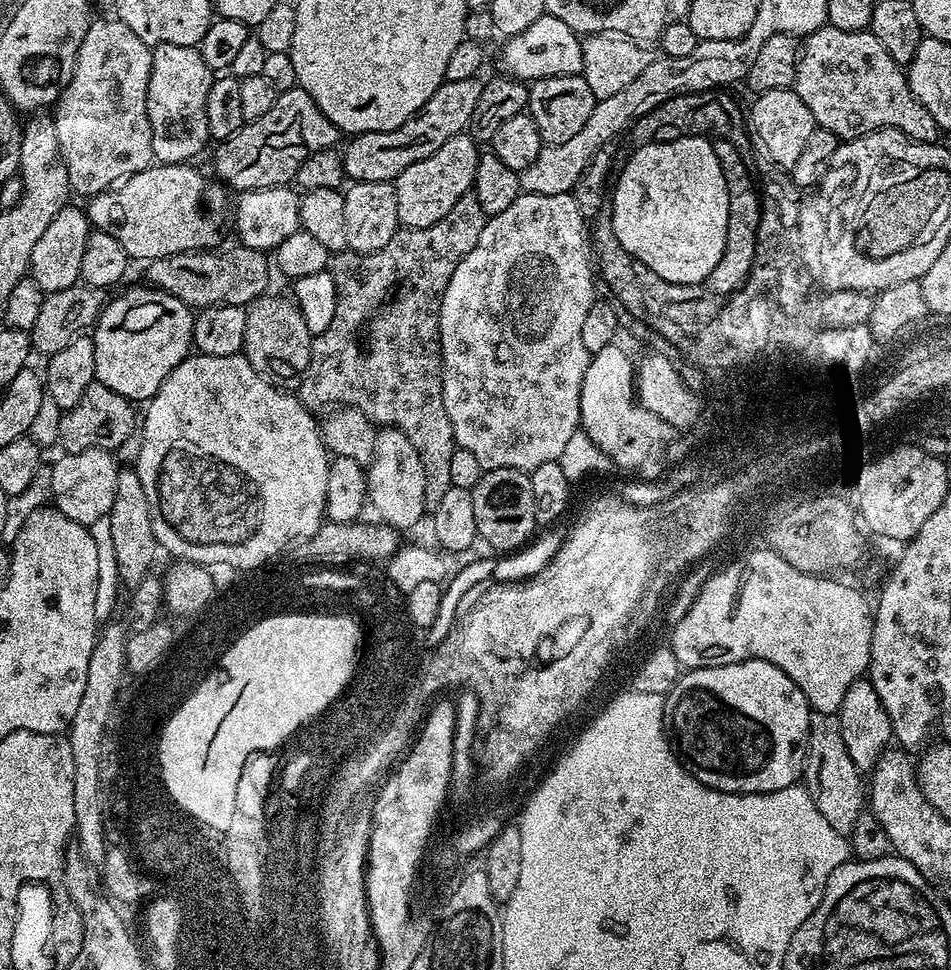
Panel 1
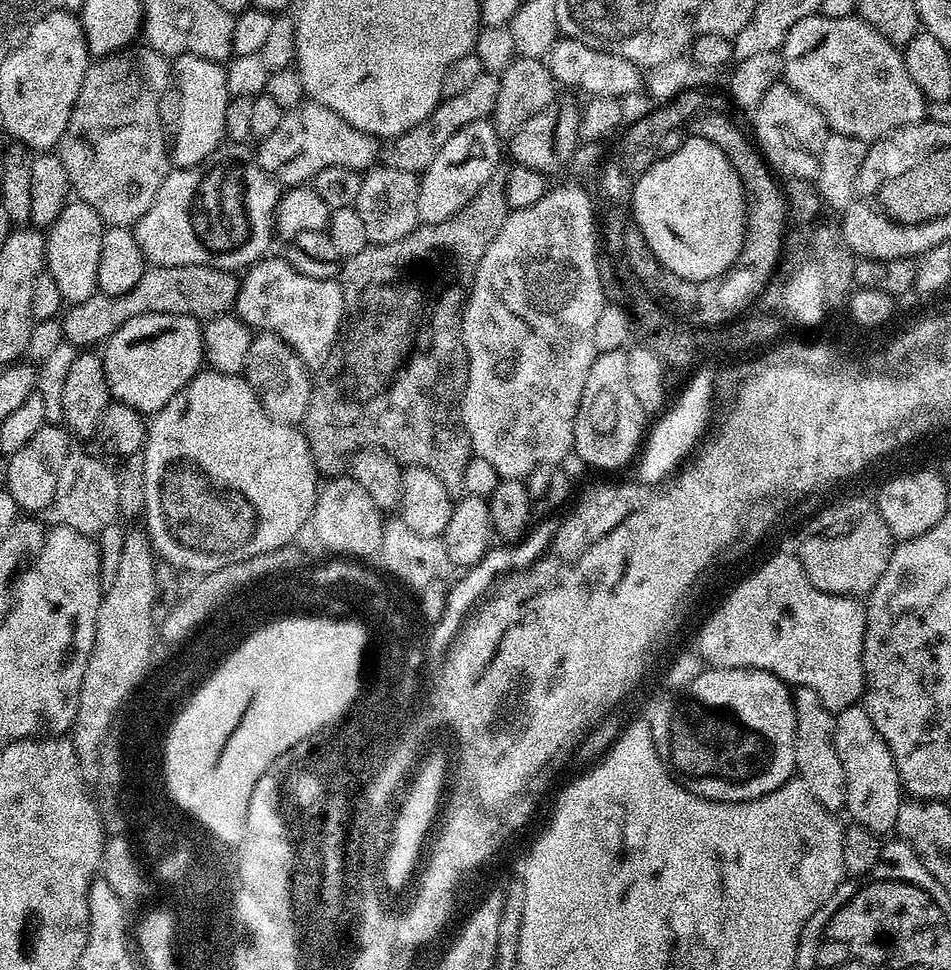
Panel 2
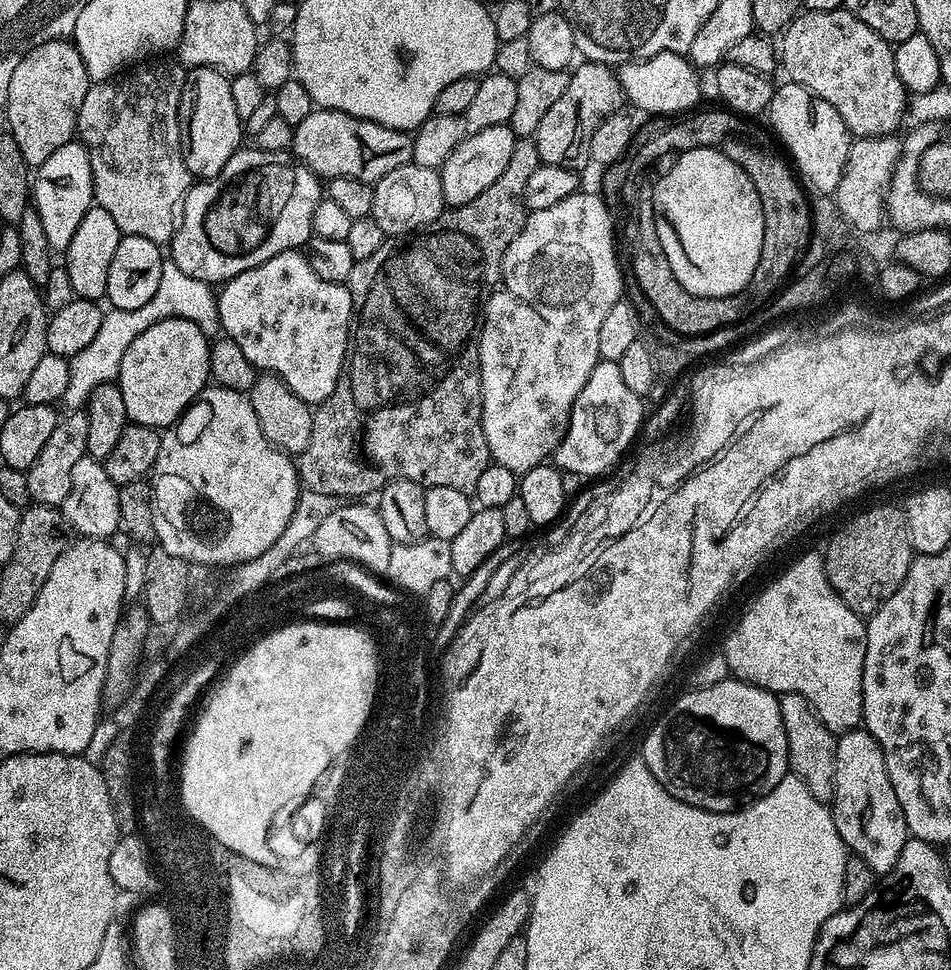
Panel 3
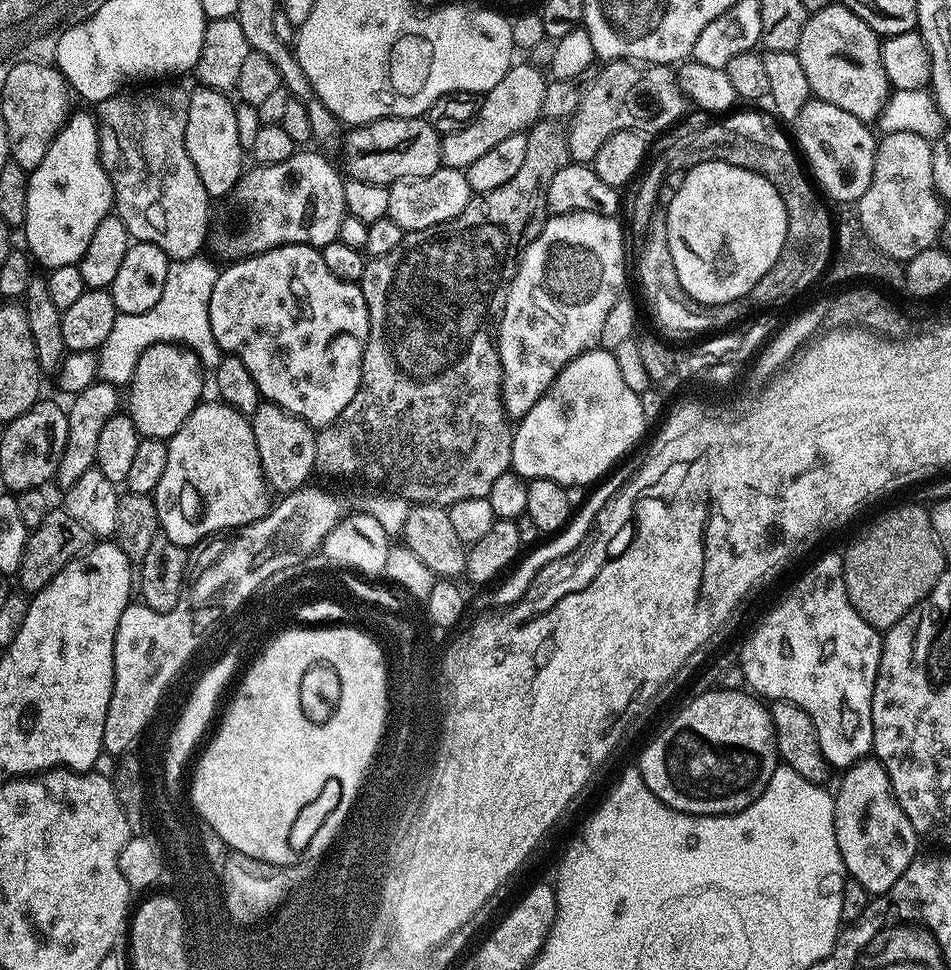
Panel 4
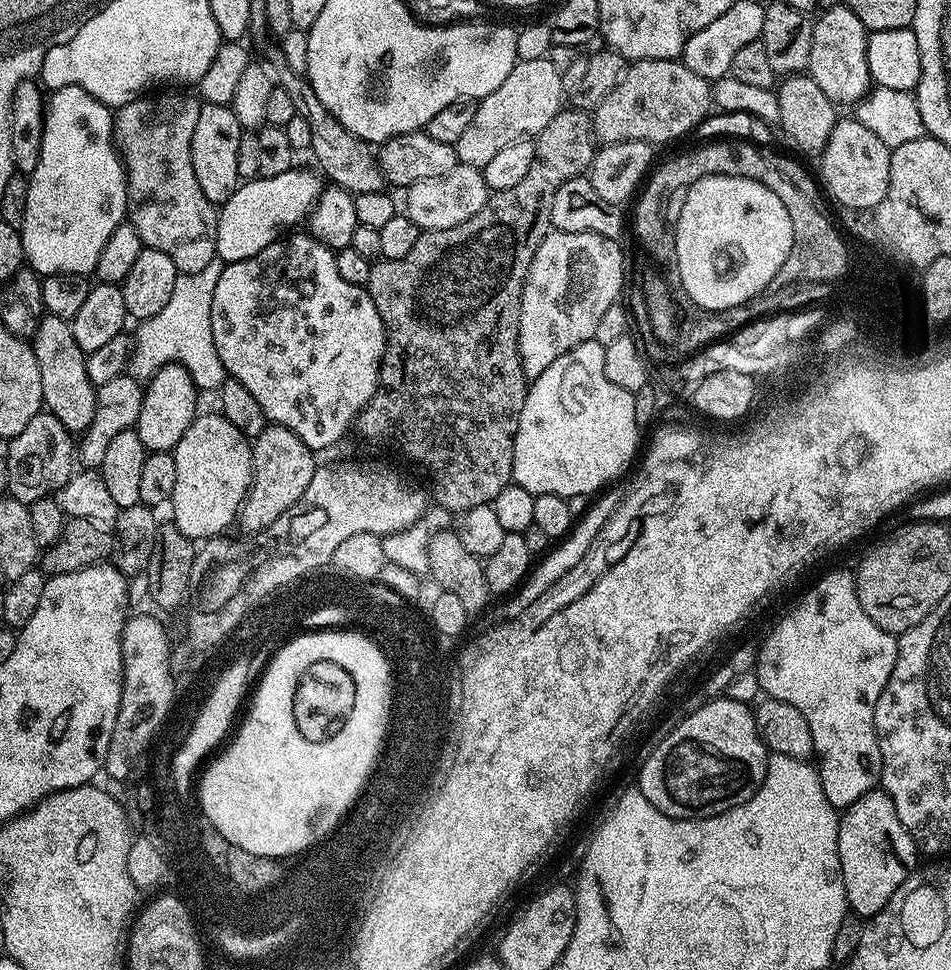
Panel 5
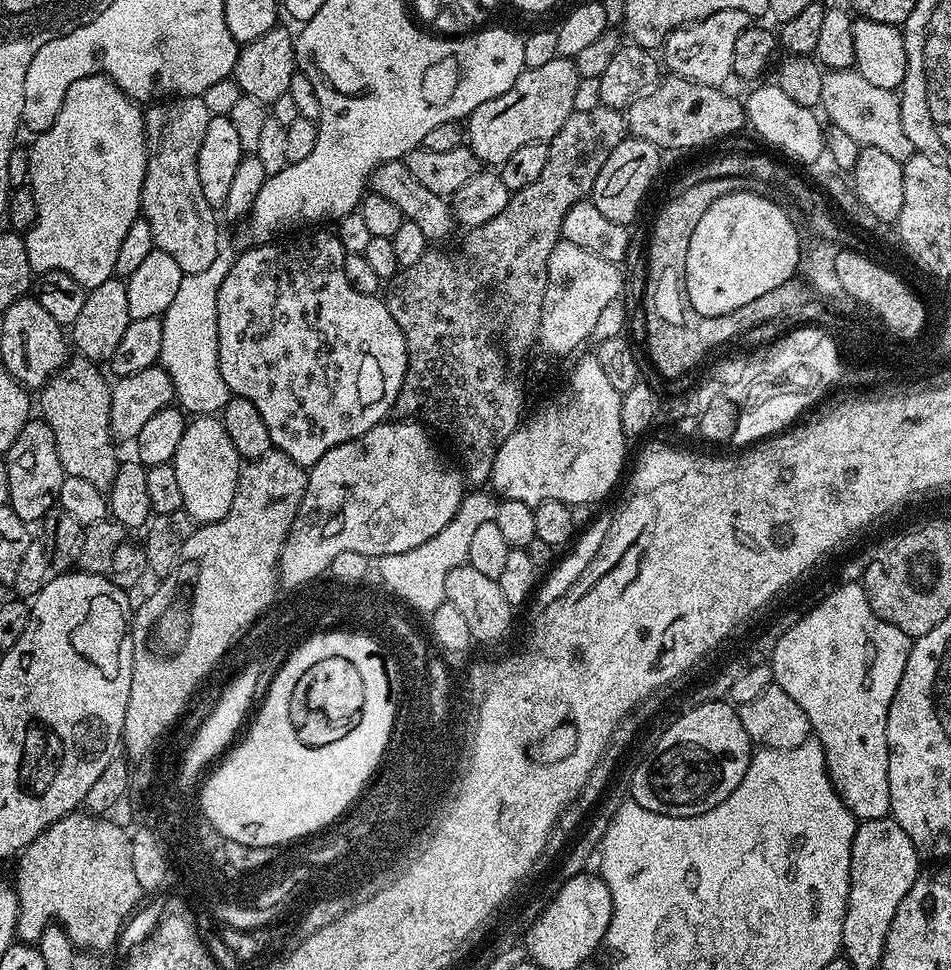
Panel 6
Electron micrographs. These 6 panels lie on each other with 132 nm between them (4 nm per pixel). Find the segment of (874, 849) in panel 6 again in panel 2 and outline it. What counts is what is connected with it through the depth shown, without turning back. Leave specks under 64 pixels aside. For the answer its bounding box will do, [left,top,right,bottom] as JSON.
[834,703,902,834]

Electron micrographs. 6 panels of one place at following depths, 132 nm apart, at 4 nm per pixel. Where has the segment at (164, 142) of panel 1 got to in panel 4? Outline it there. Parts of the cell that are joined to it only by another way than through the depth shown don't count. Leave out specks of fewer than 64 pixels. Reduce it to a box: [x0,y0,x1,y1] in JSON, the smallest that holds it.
[184,86,246,190]

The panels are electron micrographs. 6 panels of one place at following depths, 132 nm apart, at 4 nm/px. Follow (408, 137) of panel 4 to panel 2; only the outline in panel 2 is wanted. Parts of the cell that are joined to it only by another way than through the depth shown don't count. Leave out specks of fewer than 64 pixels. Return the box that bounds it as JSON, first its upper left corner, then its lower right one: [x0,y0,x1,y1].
[254,102,382,186]

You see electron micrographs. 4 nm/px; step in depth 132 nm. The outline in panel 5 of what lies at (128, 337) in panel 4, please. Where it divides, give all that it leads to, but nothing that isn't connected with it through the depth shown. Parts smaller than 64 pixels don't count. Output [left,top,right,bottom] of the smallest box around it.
[127,258,226,390]

